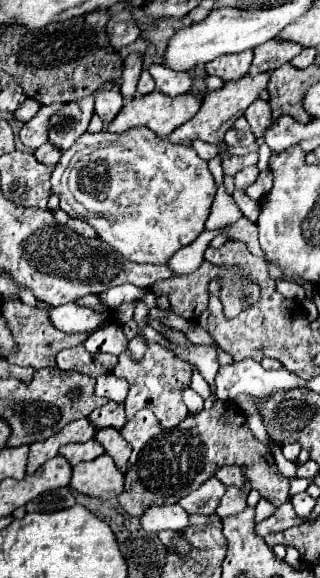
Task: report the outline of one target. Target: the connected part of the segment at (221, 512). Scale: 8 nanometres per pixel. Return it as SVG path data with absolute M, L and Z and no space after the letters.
M244 476L244 486L238 488L238 486L228 486L226 488L226 494L222 496L218 508L216 508L216 514L218 516L230 516L230 514L236 514L236 512L242 512L246 508L246 496L250 492L250 480Z

